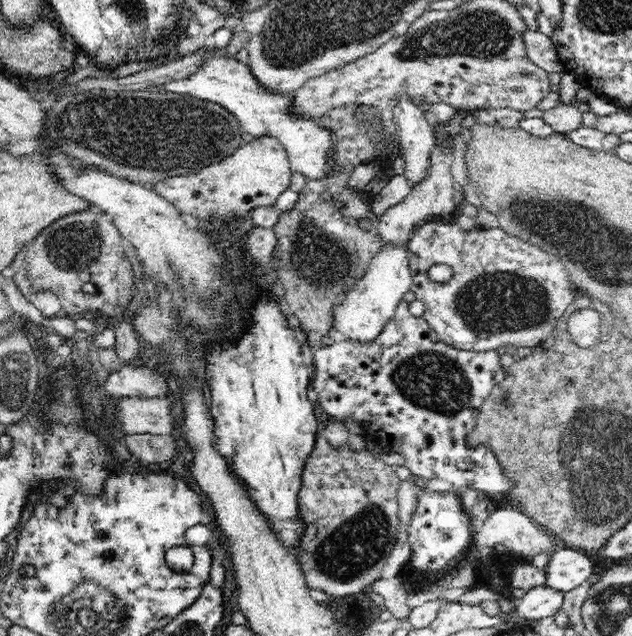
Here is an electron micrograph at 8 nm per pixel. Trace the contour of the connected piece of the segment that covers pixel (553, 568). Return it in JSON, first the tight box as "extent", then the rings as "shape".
{"extent":[546,548,602,592],"shape":[[[563,548],[549,560],[546,569],[549,586],[559,592],[571,592],[583,586],[602,564],[592,553],[577,548]]]}

